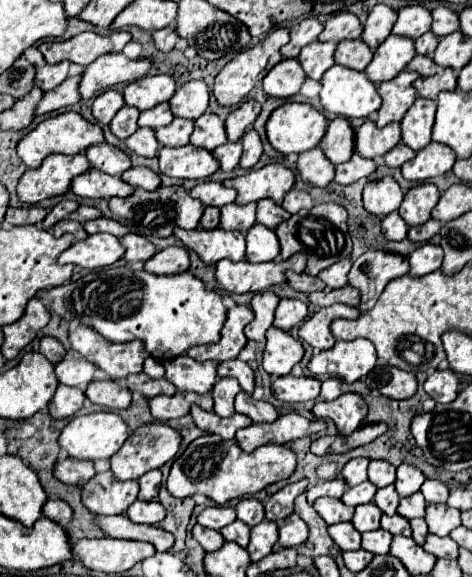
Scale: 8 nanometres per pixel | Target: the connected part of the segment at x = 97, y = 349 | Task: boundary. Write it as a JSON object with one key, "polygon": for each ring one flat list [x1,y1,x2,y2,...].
{"polygon":[[79,325,69,333,69,343,77,353,95,363,109,377,125,379,131,373,139,373,143,369,143,361,149,357,143,343,109,343,85,325]]}

